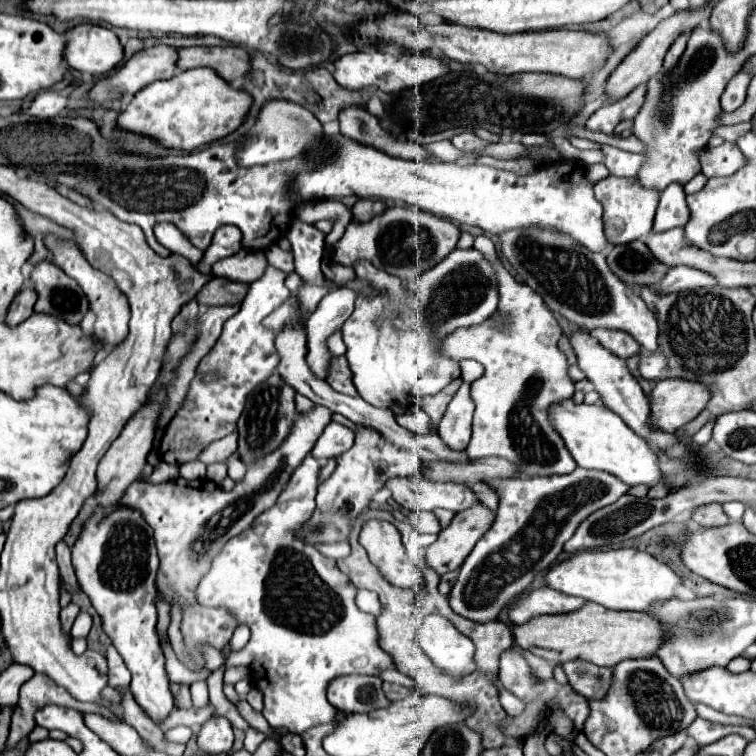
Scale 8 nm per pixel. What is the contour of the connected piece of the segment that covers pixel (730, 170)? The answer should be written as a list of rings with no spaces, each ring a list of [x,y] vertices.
[[[725,142],[717,148],[703,148],[699,150],[697,156],[701,160],[701,172],[707,178],[735,174],[739,168],[747,164],[747,158],[739,150],[739,146],[733,142]]]

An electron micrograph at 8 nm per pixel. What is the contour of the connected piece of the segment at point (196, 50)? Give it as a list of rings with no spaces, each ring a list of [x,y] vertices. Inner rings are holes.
[[[189,46],[177,50],[177,68],[191,70],[191,68],[211,68],[215,70],[225,82],[235,82],[247,74],[247,60],[249,56],[245,50],[237,46],[223,46],[223,48],[207,48],[207,46]]]

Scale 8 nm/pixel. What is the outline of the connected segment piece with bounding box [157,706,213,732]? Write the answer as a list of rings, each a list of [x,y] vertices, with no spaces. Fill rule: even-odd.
[[[209,706],[205,708],[193,708],[193,710],[175,710],[165,722],[157,722],[161,726],[161,730],[169,730],[177,724],[187,724],[187,726],[195,726],[195,724],[203,724],[207,718],[213,716],[213,710]]]

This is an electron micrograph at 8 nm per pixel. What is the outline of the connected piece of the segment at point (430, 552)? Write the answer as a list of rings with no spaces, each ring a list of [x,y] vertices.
[[[483,504],[455,514],[453,522],[439,532],[437,542],[427,548],[427,564],[439,576],[461,568],[471,548],[493,526],[493,522],[495,512]]]

